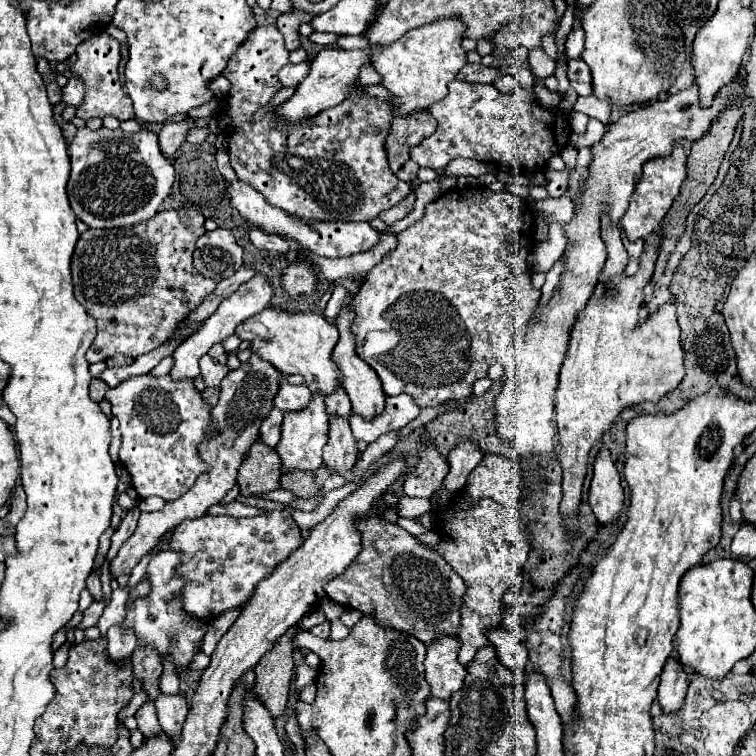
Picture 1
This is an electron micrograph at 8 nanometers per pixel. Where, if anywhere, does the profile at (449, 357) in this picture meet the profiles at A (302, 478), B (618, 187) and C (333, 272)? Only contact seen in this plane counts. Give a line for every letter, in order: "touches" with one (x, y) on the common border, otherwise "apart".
A: apart
B: touches (514, 355)
C: touches (383, 255)

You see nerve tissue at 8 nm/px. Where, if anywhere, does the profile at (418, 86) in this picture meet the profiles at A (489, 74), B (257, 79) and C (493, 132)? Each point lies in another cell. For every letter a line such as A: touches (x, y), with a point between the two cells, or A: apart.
A: touches (460, 69)
B: touches (391, 108)
C: touches (444, 96)

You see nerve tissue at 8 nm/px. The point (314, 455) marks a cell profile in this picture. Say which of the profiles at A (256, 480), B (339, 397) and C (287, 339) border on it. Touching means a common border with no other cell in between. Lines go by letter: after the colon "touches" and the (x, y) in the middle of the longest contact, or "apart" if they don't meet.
A: touches (280, 459)
B: touches (325, 407)
C: touches (320, 391)

